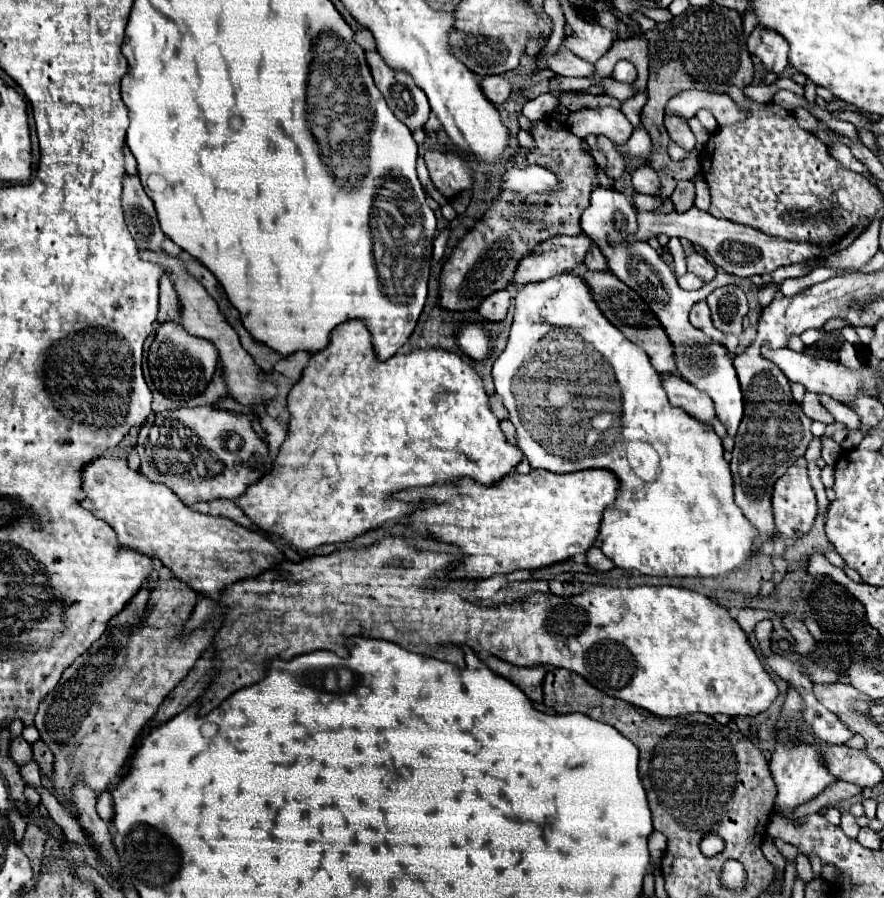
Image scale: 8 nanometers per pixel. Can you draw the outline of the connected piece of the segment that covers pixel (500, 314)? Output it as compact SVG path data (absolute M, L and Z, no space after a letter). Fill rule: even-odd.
M500 289L500 291L488 295L482 301L480 307L478 307L478 311L488 321L502 321L506 317L508 305L510 305L510 291L508 289Z

